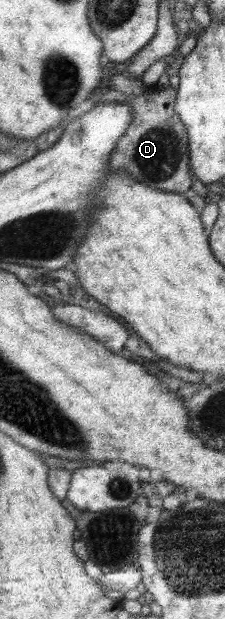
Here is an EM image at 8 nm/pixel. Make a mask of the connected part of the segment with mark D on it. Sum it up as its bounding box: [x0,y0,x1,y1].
[99,86,190,194]

